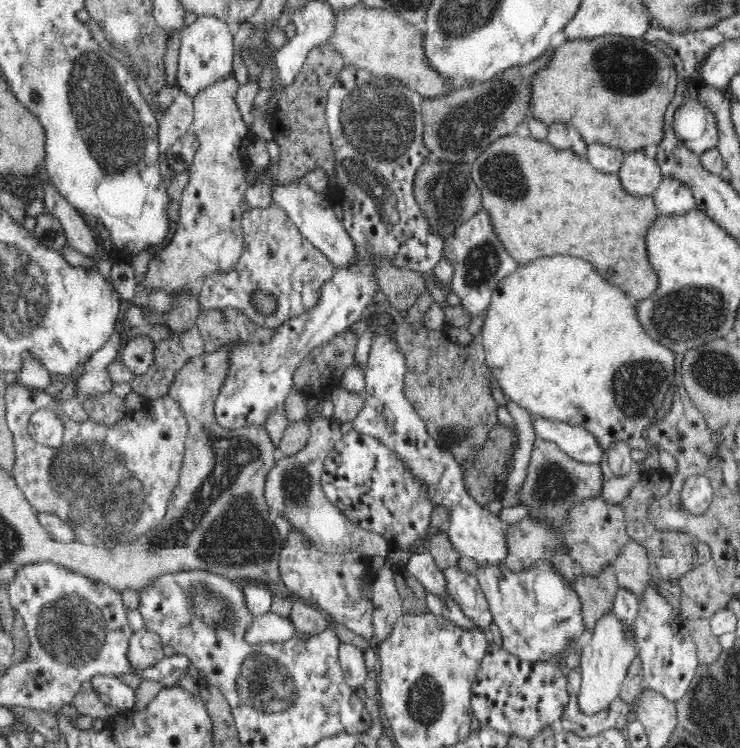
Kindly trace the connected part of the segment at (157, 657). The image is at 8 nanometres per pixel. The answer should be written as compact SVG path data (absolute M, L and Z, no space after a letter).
M146 628L133 632L130 637L130 644L127 651L127 659L131 668L141 670L149 669L164 657L164 645L162 639Z

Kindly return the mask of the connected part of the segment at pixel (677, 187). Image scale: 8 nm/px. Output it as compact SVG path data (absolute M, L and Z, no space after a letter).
M663 178L651 196L660 215L683 215L696 208L692 191L678 179Z

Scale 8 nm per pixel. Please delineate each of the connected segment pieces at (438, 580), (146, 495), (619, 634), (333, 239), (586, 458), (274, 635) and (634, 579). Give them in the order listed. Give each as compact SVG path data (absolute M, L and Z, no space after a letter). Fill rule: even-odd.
M429 552L413 554L405 564L405 568L422 583L428 593L443 597L447 594L443 572L436 567Z
M19 382L6 385L5 405L6 422L14 443L14 464L10 473L17 487L37 514L52 514L65 520L73 528L78 543L97 547L133 546L142 534L159 526L168 514L167 507L183 465L189 429L180 405L170 395L146 400L141 409L127 413L124 420L113 424L97 423L90 418L83 422L75 421L64 413L58 399L53 399L44 390L33 391ZM39 409L52 409L62 421L60 446L41 445L27 430L32 413Z
M612 606L590 632L592 640L581 653L581 687L577 701L583 713L596 714L608 709L614 698L619 696L628 668L639 656L639 652L634 631L627 632L623 621L615 616Z
M303 179L293 181L291 184L285 186L277 185L278 182L274 180L276 185L273 186L274 204L282 207L290 217L290 220L297 226L302 236L305 236L311 243L326 255L336 269L346 268L355 258L355 244L351 240L350 234L343 228L342 221L338 220L337 214L334 214L333 205L329 202L327 195L320 194L312 189L304 182Z
M535 417L535 436L556 443L570 458L586 464L599 464L604 453L598 439L582 425L571 425Z
M271 611L253 617L245 632L246 643L266 645L266 642L287 642L296 634L290 618L282 618Z
M630 537L624 552L612 563L618 585L638 597L642 596L651 580L648 561L646 547Z

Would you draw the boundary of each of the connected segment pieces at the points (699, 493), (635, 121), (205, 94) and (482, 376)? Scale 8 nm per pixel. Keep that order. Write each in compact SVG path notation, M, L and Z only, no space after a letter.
M692 475L683 482L681 499L684 507L694 515L702 515L709 510L714 493L709 478Z
M606 36L566 41L558 46L546 68L536 73L530 81L530 116L546 124L547 128L557 122L573 126L587 145L602 143L623 152L640 151L644 146L657 145L662 140L664 113L674 99L676 88L673 60L642 38Z
M230 75L204 87L193 98L193 122L189 130L195 134L198 147L192 165L188 168L190 179L180 196L179 220L172 239L148 260L144 276L137 279L138 289L140 286L143 288L143 297L156 291L174 294L186 286L198 286L206 277L234 270L238 264L243 248L243 212L240 202L245 199L245 192L249 187L244 171L248 163L247 149L255 136L250 125L244 122L236 97L236 79Z
M425 290L414 306L401 313L398 326L394 328L399 349L407 360L403 389L405 398L425 422L430 437L465 468L475 463L489 432L500 425L497 417L499 406L492 395L490 373L485 367L480 338L459 344L448 339L443 330L432 330L422 324L422 316L434 304L432 294Z

